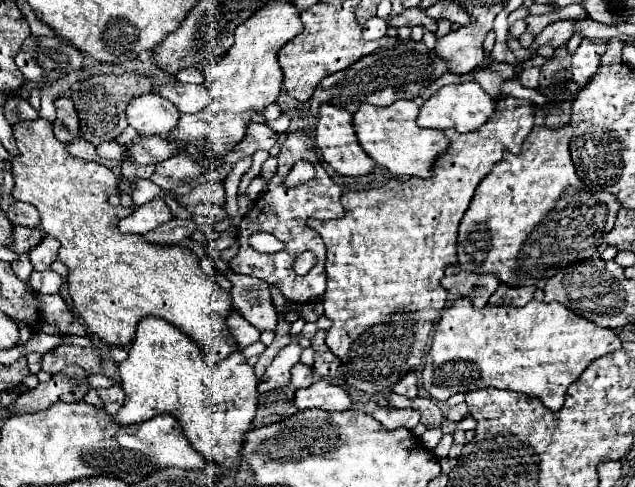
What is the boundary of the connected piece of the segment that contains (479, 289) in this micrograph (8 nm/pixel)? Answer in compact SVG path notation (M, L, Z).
M458 264L446 266L446 276L442 278L442 286L454 296L470 296L476 308L484 308L488 298L498 288L498 278L494 274L472 274L462 270Z

